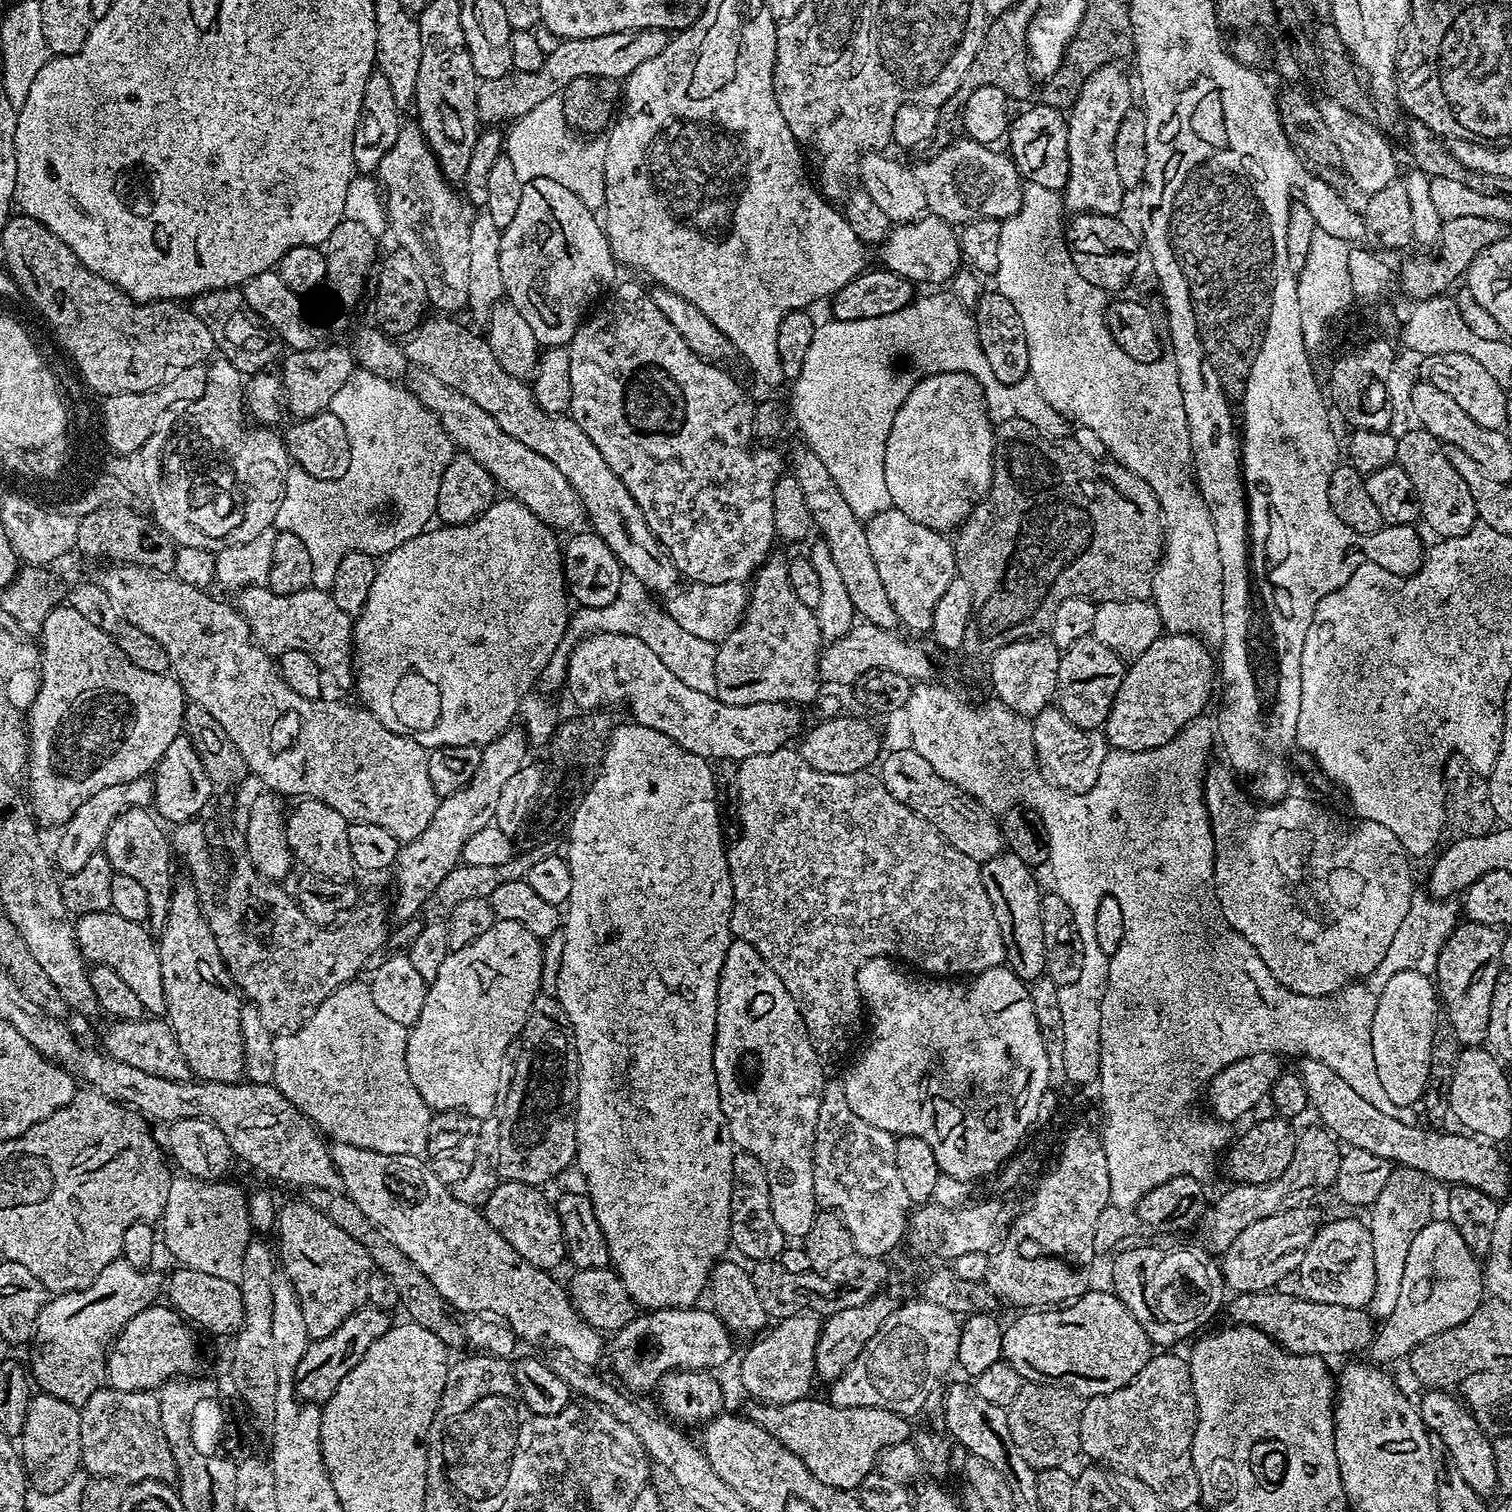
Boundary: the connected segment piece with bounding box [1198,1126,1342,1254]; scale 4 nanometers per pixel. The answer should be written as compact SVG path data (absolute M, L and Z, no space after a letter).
M1323 1126L1308 1128L1296 1137L1294 1158L1290 1158L1290 1166L1282 1170L1278 1178L1261 1184L1233 1183L1216 1200L1216 1205L1209 1207L1199 1221L1199 1243L1213 1254L1222 1254L1230 1242L1262 1218L1270 1218L1279 1212L1288 1212L1291 1208L1299 1208L1315 1194L1316 1188L1335 1185L1340 1157L1341 1145L1335 1136Z

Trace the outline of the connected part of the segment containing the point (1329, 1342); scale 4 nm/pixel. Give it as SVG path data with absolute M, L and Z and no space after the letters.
M1284 1290L1235 1293L1227 1301L1226 1316L1228 1312L1229 1321L1262 1330L1293 1356L1344 1356L1347 1352L1362 1351L1377 1335L1377 1325L1364 1308L1314 1302L1300 1294L1291 1296L1280 1291Z

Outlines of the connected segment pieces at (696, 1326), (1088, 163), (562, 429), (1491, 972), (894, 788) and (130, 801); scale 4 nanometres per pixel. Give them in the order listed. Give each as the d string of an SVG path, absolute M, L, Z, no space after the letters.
M700 1307L645 1311L611 1337L610 1356L612 1352L615 1379L629 1393L648 1392L652 1387L653 1391L668 1372L679 1372L681 1368L717 1370L731 1358L733 1333L715 1311Z
M1114 63L1094 70L1067 113L1070 172L1062 193L1062 204L1069 213L1097 212L1117 217L1122 209L1126 189L1114 166L1114 138L1124 116L1134 108L1134 84L1128 81L1120 67L1119 63Z
M444 314L433 317L421 321L405 341L403 349L408 355L409 365L421 372L428 372L438 378L438 382L458 390L470 398L470 402L482 406L482 410L486 410L486 414L490 414L490 418L494 418L494 422L498 422L506 434L518 438L522 446L530 446L534 454L550 458L550 462L554 462L554 466L566 474L566 482L574 486L584 505L587 523L592 523L589 524L591 531L597 532L606 546L614 550L627 575L641 580L653 593L671 593L678 581L672 555L650 530L630 490L626 490L618 474L606 466L606 458L598 454L598 446L586 438L583 430L572 421L571 415L549 416L546 410L542 410L532 396L531 387L523 379L512 377L495 361L483 335L474 334L454 321L457 319L453 317Z
M1468 920L1457 923L1438 954L1434 983L1442 1005L1442 1016L1454 1034L1458 1034L1461 1045L1480 1046L1488 1039L1492 999L1502 973L1500 955L1503 945L1504 932L1497 925Z
M905 746L892 751L883 757L878 774L898 802L909 806L910 810L919 817L930 822L956 850L965 854L974 861L984 863L990 861L1003 851L1004 839L1001 837L1000 826L997 819L980 801L972 795L966 794L958 786L954 786L948 779L942 778L934 770L934 766L918 754L915 748Z
M149 777L132 779L130 782L118 783L115 786L106 786L92 794L90 798L78 806L71 818L61 829L61 836L52 848L53 863L59 873L72 874L81 870L86 861L101 851L109 824L128 808L149 807L152 804L153 786Z

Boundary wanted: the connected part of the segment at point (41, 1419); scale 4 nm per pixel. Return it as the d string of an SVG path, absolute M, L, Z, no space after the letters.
M38 1392L33 1395L20 1435L21 1456L29 1466L31 1485L39 1492L53 1492L77 1473L81 1458L81 1416L75 1404Z

